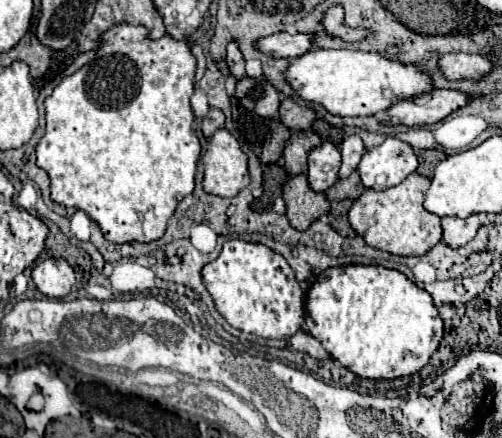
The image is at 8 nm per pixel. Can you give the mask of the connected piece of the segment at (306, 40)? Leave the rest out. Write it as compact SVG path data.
M280 32L280 34L272 34L268 38L262 38L256 48L268 56L274 58L286 58L286 60L294 60L302 54L306 54L308 50L312 50L314 46L314 38L316 34L302 34L302 32Z

